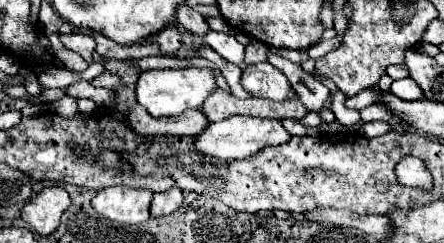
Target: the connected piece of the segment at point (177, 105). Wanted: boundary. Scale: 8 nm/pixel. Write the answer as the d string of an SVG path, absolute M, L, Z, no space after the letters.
M153 69L143 71L137 79L137 103L141 103L153 117L171 117L181 115L191 107L199 107L207 95L215 89L215 77L211 69Z

